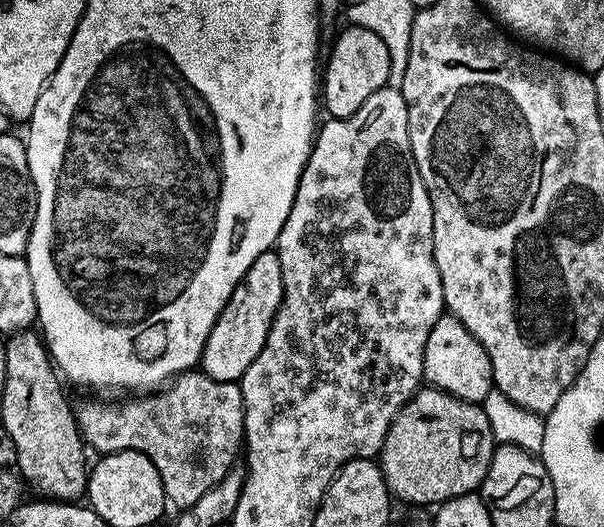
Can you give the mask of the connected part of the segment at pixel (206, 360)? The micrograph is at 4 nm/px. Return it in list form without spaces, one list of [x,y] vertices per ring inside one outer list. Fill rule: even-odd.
[[[274,251],[258,255],[250,271],[246,271],[238,287],[234,287],[234,295],[230,295],[226,307],[218,315],[210,331],[210,339],[206,339],[199,363],[199,368],[206,376],[215,381],[239,382],[250,363],[258,359],[283,294],[282,263],[278,255]]]

